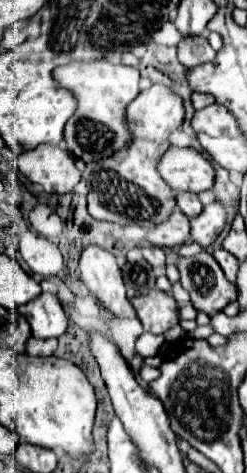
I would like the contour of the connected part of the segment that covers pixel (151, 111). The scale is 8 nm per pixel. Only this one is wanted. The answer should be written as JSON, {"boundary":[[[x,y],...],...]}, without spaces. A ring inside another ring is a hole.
{"boundary":[[[153,84],[151,88],[139,92],[139,96],[127,106],[125,118],[133,134],[127,150],[119,150],[101,162],[87,162],[83,170],[83,180],[89,186],[89,214],[97,220],[115,222],[115,218],[129,218],[139,226],[155,226],[169,218],[175,208],[175,198],[171,188],[161,180],[157,164],[161,156],[169,150],[169,134],[183,124],[183,102],[163,84]],[[111,170],[111,172],[109,172]],[[123,180],[139,186],[141,190],[127,188],[123,190]]]}

